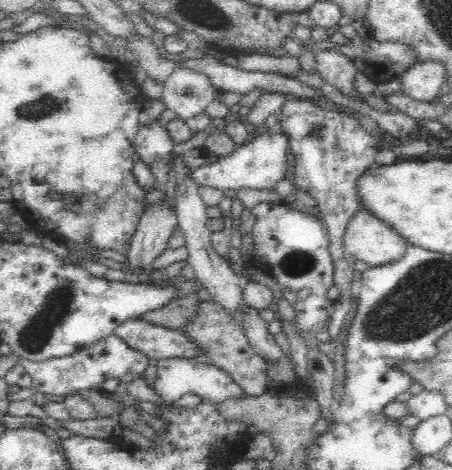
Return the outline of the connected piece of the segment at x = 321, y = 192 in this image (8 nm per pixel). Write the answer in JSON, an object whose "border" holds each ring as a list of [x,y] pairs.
{"border":[[[292,99],[281,106],[280,128],[289,133],[289,146],[295,157],[295,183],[317,201],[322,223],[330,239],[330,251],[335,261],[335,284],[341,295],[332,304],[329,334],[336,340],[342,332],[346,315],[351,308],[351,278],[353,267],[344,257],[343,234],[349,217],[353,216],[362,203],[360,179],[377,166],[375,156],[379,143],[359,125],[356,119],[344,110],[336,110],[326,104],[307,104],[303,99]]]}

